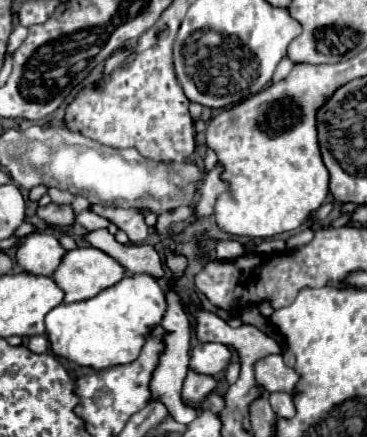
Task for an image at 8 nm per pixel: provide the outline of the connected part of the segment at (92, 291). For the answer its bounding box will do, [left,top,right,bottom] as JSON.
[51,246,125,302]

